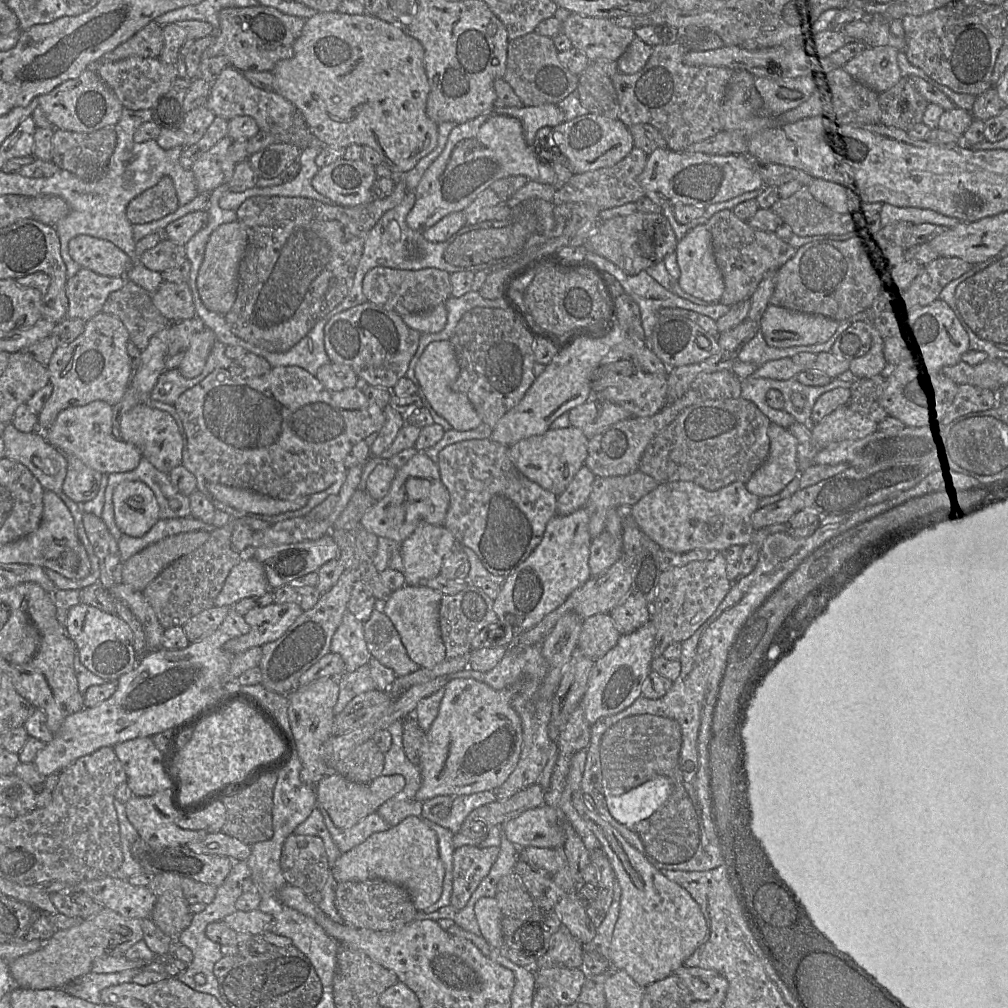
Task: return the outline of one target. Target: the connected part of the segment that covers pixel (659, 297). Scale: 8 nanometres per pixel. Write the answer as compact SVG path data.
M587 251L585 258L590 262L596 264L599 268L603 269L605 272L610 273L613 277L615 277L620 285L623 287L625 293L627 293L638 305L641 316L641 325L643 327L644 335L645 335L645 344L646 346L652 350L652 332L653 328L658 322L660 315L659 311L665 307L677 307L686 310L690 310L705 316L712 318L717 321L721 316L725 315L731 306L724 305L721 303L709 304L706 306L697 305L689 300L681 298L676 294L666 290L662 287L656 280L654 280L645 270L642 270L637 275L628 275L623 272L620 268L614 265L609 260L595 254L592 251Z

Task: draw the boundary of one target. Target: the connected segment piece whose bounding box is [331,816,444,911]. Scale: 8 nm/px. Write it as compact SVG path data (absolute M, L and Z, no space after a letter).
M408 816L399 824L373 833L364 842L342 853L331 868L331 873L338 883L382 879L400 885L410 894L416 910L423 911L441 895L444 864L439 855L435 831L420 817Z

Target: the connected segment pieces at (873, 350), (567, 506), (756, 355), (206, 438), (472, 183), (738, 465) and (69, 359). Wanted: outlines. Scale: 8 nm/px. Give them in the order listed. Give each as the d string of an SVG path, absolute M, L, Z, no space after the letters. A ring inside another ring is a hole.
M870 320L872 345L867 354L850 361L849 370L856 378L870 378L875 375L886 374L888 363L884 357L884 341L872 326Z
M586 465L582 466L565 491L557 497L557 514L567 516L585 507L595 478Z
M759 329L756 335L742 347L738 354L738 359L742 362L753 363L760 367L768 361L785 357L792 358L798 353L799 349L769 346L764 339L763 333Z
M281 366L271 368L267 373L252 378L239 378L228 369L215 369L200 383L182 393L173 404L187 438L187 449L191 463L205 480L229 487L247 489L279 500L293 500L298 497L310 497L333 485L341 473L346 473L345 458L358 442L365 440L372 433L379 433L385 423L383 409L369 401L363 391L353 387L341 391L327 389L313 375L298 366Z
M544 104L540 106L493 108L486 114L456 125L449 134L443 152L427 168L414 190L416 200L406 216L407 225L422 233L447 214L463 211L493 182L508 176L523 175L528 177L529 181L552 185L556 174L549 161L543 161L539 158L537 132L543 127L554 128L564 121L564 114L558 105Z
M742 397L695 403L684 409L674 421L650 441L641 459L639 471L653 477L659 484L689 481L710 491L737 481L746 484L769 455L770 424L769 418L754 403Z
M101 311L85 322L83 332L76 339L66 345L58 346L47 364L53 390L38 414L38 430L42 432L47 430L58 414L68 407L87 405L95 400L105 401L111 406L117 404L130 386L133 375L131 360L127 352L129 341L129 333L122 321L116 316Z

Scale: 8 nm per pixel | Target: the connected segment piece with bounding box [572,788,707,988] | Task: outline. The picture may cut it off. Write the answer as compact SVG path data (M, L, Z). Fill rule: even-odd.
M581 788L575 790L572 793L572 803L579 813L579 815L583 818L584 822L588 826L588 828L594 833L597 839L600 841L601 848L604 853L608 857L610 864L612 865L614 872L616 874L616 878L621 887L621 900L620 900L620 910L619 916L615 923L612 940L610 944L610 961L611 967L613 970L623 970L625 971L638 985L643 988L656 982L658 980L662 980L674 973L674 971L683 966L684 961L690 957L694 951L701 944L703 939L705 938L707 932L707 925L705 917L700 909L698 903L692 898L688 891L682 888L680 885L670 881L667 879L659 869L653 866L636 848L634 848L631 844L627 842L627 840L613 827L611 826L597 811L597 809L589 809L584 803L584 792Z

